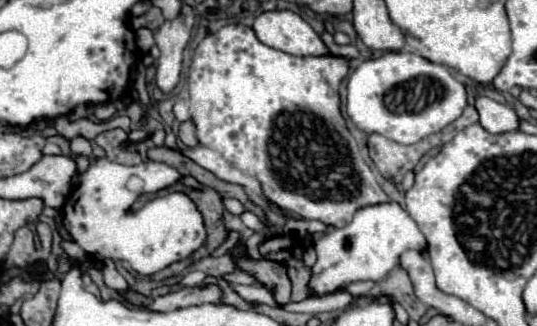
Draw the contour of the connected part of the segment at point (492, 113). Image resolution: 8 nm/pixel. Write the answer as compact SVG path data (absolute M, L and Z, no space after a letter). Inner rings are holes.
M485 95L477 97L475 107L479 111L479 123L493 135L501 135L501 133L509 133L509 131L519 129L521 121L519 121L513 107L497 103Z

